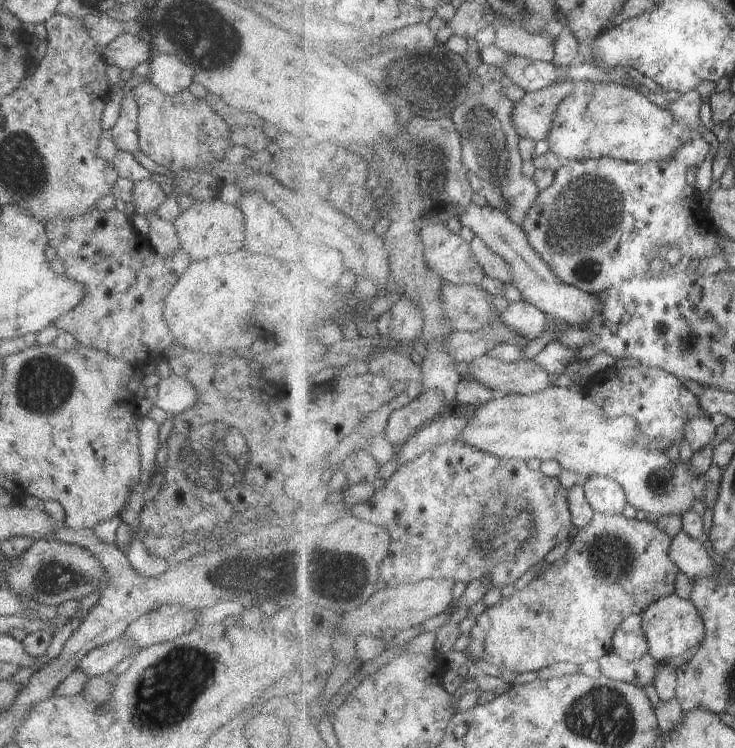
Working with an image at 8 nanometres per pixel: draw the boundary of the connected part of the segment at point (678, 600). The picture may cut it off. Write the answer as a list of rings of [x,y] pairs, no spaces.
[[[678,594],[663,597],[643,614],[643,628],[651,647],[651,655],[658,661],[684,656],[688,650],[698,648],[707,636],[705,618],[701,616],[691,599],[681,598]]]

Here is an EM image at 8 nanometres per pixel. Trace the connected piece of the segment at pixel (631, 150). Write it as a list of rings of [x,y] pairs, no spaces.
[[[576,82],[575,92],[560,104],[555,115],[555,126],[550,136],[551,151],[565,161],[586,161],[591,159],[619,159],[620,161],[647,164],[672,161],[678,152],[692,143],[699,134],[684,121],[677,120],[674,112],[651,102],[637,88],[624,84]]]

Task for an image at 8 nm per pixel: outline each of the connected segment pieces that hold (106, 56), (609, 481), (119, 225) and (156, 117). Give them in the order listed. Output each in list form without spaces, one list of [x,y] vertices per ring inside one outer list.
[[[129,33],[122,34],[118,39],[110,42],[105,52],[99,47],[98,50],[106,66],[112,65],[120,68],[121,71],[132,71],[138,65],[151,61],[151,56],[154,54],[148,40]]]
[[[594,476],[583,481],[585,492],[596,513],[622,515],[628,508],[629,497],[619,481],[606,476]]]
[[[115,208],[106,211],[92,209],[80,217],[47,221],[43,226],[47,245],[64,262],[64,275],[83,289],[82,301],[76,308],[53,322],[59,333],[68,332],[82,347],[104,352],[111,358],[134,367],[134,370],[145,365],[156,365],[167,350],[177,346],[164,314],[170,290],[192,262],[184,251],[179,249],[170,258],[160,257],[154,252],[146,236],[141,236],[126,215]]]
[[[149,82],[132,86],[132,90],[137,104],[139,151],[156,164],[162,166],[162,168],[168,168],[171,171],[174,190],[168,196],[174,196],[174,198],[178,199],[179,194],[188,194],[195,201],[219,198],[223,181],[208,174],[205,167],[197,168],[198,164],[204,164],[204,162],[208,162],[211,165],[207,165],[208,169],[217,166],[219,161],[226,162],[226,159],[225,161],[223,159],[224,154],[228,148],[232,147],[229,142],[230,126],[228,126],[222,116],[217,114],[213,104],[208,99],[195,97],[188,89],[176,95],[166,95]]]

